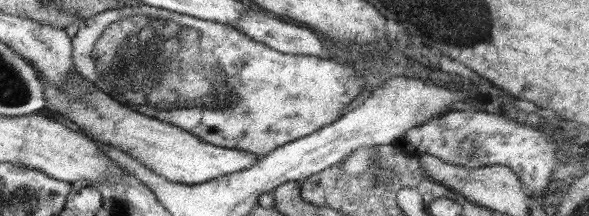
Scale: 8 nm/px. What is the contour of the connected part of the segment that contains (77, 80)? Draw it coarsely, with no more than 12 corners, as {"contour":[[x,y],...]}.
{"contour":[[74,69],[43,85],[55,112],[168,181],[201,184],[259,160],[143,116]]}

